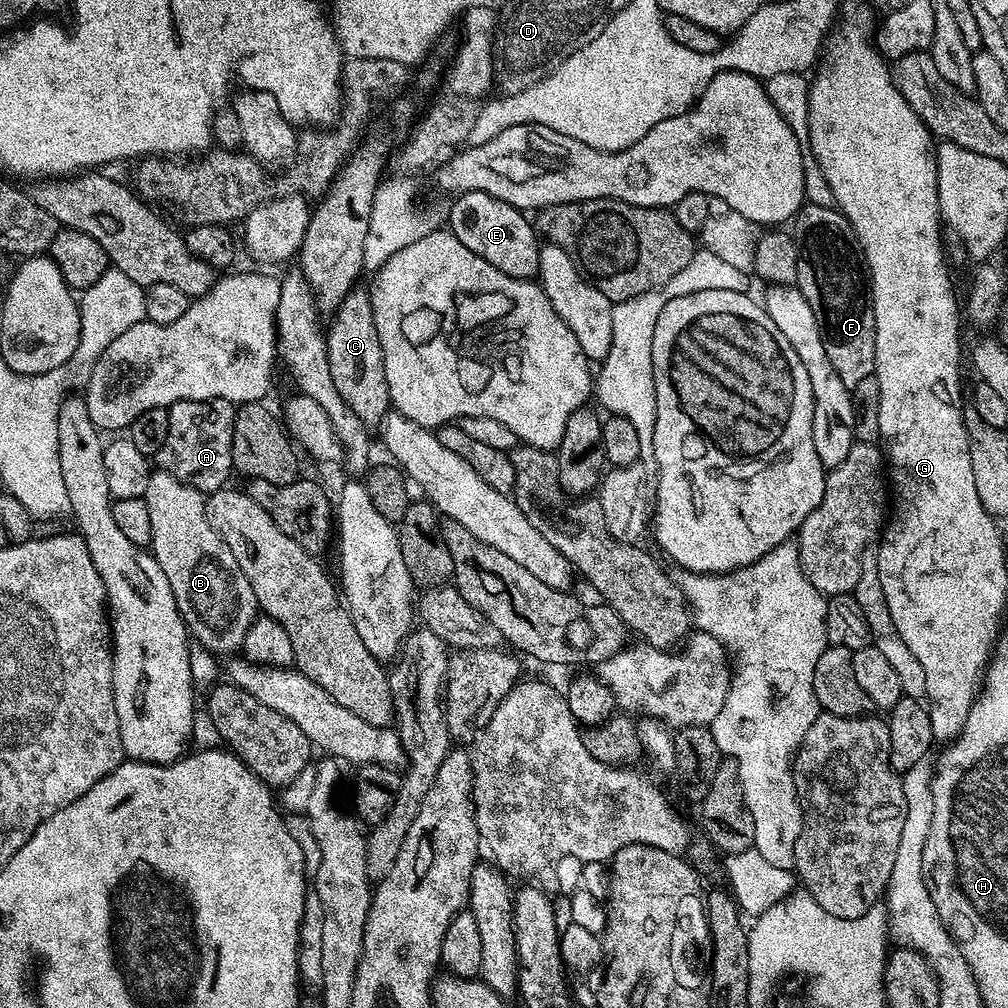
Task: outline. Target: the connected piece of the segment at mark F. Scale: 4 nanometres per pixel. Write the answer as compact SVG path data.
M805 203L797 212L794 213L794 219L790 224L790 235L794 243L796 243L796 248L800 253L798 254L798 278L795 282L795 287L799 288L800 293L802 294L802 298L806 298L806 302L810 302L810 310L814 310L814 318L818 322L818 330L822 334L822 346L826 346L826 355L830 357L830 363L834 366L834 370L838 370L838 378L842 378L842 382L846 382L846 386L851 390L854 386L858 386L858 382L862 382L862 378L866 378L867 376L873 375L876 370L876 323L874 322L874 310L872 309L872 297L870 295L870 281L868 279L868 274L865 268L865 265L862 263L862 256L860 253L860 244L856 241L856 235L854 234L854 230L850 226L850 222L845 218L844 215L841 214L835 207L826 207L820 205L814 205Z

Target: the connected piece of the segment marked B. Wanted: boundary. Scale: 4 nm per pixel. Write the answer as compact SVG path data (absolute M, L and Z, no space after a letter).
M156 470L151 473L143 499L146 510L150 510L150 551L156 557L158 566L162 566L162 574L166 574L170 590L174 590L176 605L191 639L197 640L206 650L220 658L239 653L244 647L250 626L257 618L258 605L250 581L238 566L238 558L234 558L230 546L226 546L226 542L212 529L210 522L206 522L205 493L194 490L194 486L186 486L186 482L178 482L178 478L174 478L169 472Z

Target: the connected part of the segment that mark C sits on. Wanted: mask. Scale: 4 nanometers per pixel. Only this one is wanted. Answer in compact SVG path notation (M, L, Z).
M357 286L348 292L346 298L342 298L342 302L336 307L331 320L332 326L330 324L327 327L326 335L330 374L334 378L334 386L338 386L338 394L342 394L346 406L350 406L350 410L354 410L354 414L358 414L358 418L363 424L366 426L379 425L388 415L392 399L390 390L386 386L386 366L382 354L382 342L378 338L378 330L374 326L374 314L372 313L372 303L368 297L368 288Z

